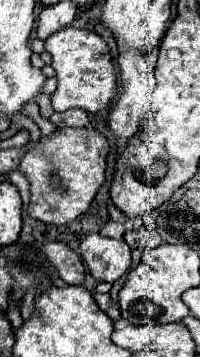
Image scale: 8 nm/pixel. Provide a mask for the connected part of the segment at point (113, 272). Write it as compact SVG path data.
M99 233L87 235L79 245L79 253L95 281L115 283L131 265L129 245L125 241L101 237Z

